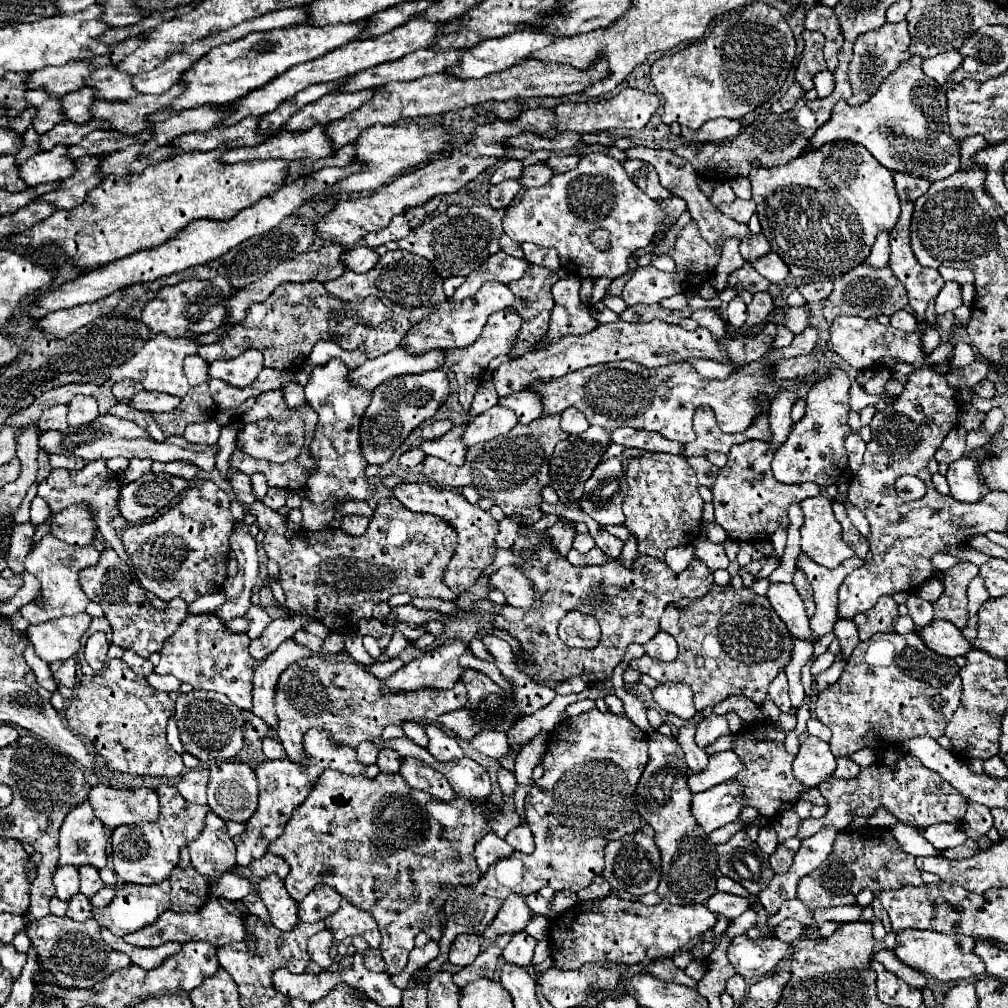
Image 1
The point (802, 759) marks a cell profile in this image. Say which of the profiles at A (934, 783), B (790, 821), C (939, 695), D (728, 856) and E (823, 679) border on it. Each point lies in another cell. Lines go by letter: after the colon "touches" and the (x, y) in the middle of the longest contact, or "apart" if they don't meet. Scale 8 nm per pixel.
A: touches (824, 781)
B: apart
C: touches (831, 750)
D: apart
E: apart

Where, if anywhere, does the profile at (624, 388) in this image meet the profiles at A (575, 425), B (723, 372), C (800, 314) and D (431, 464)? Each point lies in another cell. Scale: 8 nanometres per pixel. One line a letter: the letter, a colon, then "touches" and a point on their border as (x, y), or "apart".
A: touches (579, 411)
B: touches (709, 378)
C: touches (803, 330)
D: touches (552, 415)

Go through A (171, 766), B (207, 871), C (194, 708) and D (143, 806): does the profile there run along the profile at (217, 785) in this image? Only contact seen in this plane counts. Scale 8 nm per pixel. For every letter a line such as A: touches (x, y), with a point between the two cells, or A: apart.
A: apart
B: touches (219, 816)
C: touches (222, 759)
D: apart

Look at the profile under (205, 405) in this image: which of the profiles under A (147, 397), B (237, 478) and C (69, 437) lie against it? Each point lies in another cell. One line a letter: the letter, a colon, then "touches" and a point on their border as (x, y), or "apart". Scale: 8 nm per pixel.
A: touches (169, 410)
B: apart
C: touches (173, 436)

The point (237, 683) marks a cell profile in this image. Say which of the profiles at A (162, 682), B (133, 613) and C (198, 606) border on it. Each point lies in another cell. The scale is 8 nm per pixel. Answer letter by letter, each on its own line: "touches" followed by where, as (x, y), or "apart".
A: touches (168, 674)
B: touches (173, 632)
C: touches (201, 613)

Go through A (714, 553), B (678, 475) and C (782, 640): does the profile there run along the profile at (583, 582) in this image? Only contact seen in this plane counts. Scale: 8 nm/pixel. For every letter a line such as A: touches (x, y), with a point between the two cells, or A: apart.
A: touches (704, 563)
B: touches (651, 556)
C: touches (703, 594)

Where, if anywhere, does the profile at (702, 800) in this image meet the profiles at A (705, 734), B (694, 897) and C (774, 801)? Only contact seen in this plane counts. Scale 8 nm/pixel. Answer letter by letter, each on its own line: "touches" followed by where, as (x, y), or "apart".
A: apart
B: touches (695, 818)
C: touches (743, 791)

